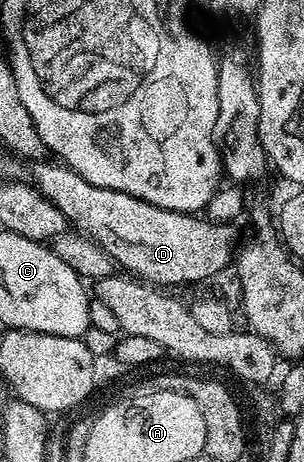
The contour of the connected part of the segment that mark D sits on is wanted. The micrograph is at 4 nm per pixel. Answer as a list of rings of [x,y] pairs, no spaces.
[[[43,159],[33,168],[33,185],[60,207],[67,222],[77,232],[91,237],[119,270],[127,269],[130,272],[127,274],[151,286],[170,287],[166,285],[214,277],[235,256],[239,241],[233,224],[208,221],[193,213],[168,211],[124,191],[90,185],[77,171],[54,159]]]

